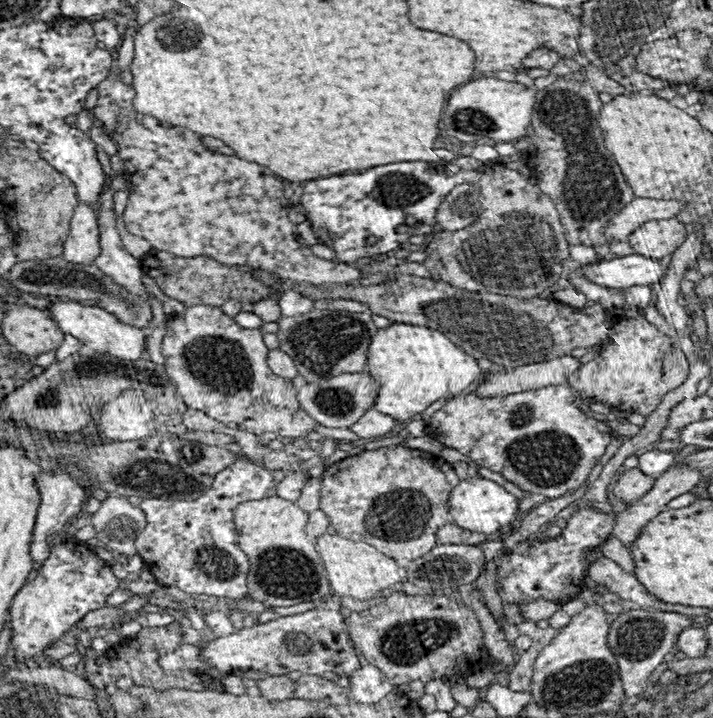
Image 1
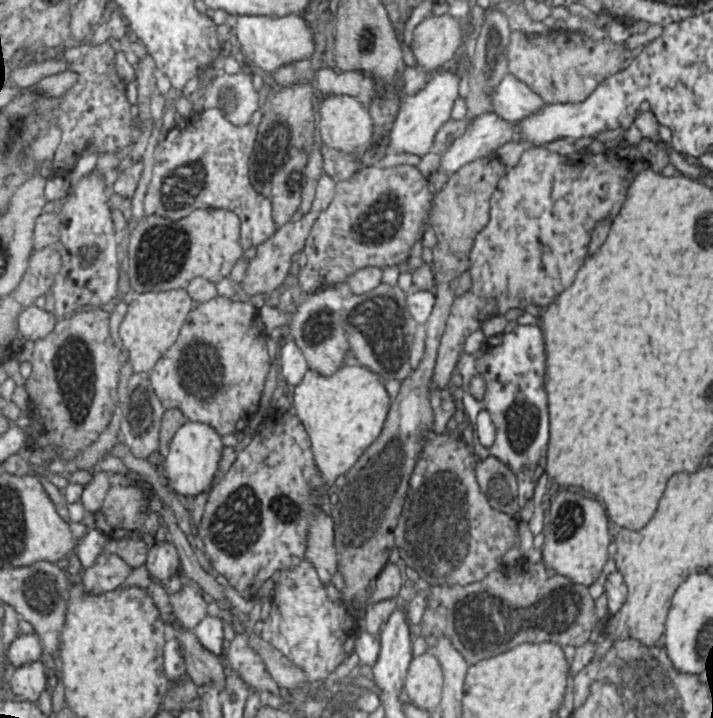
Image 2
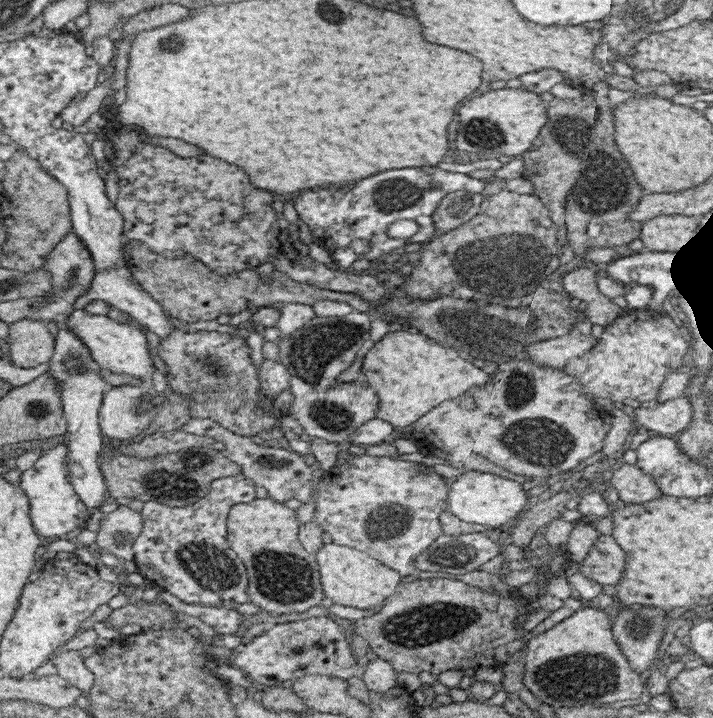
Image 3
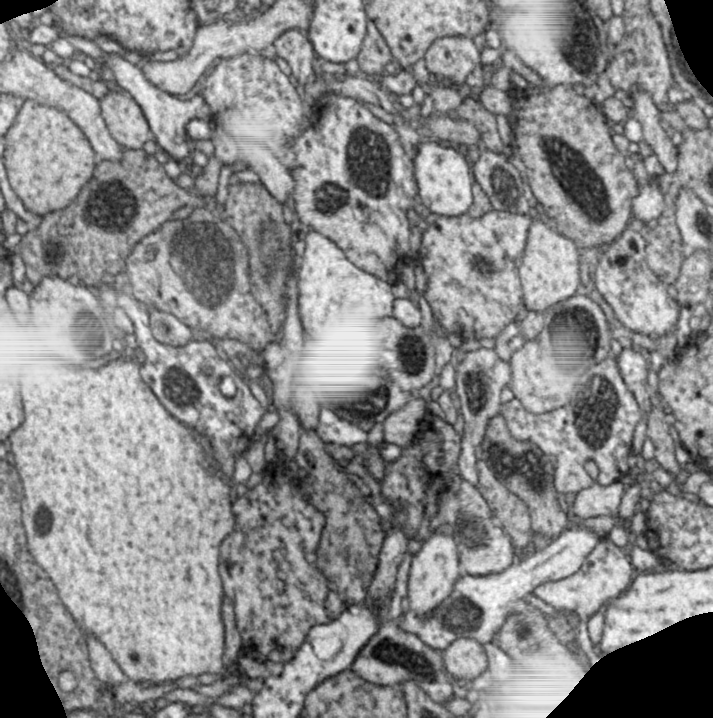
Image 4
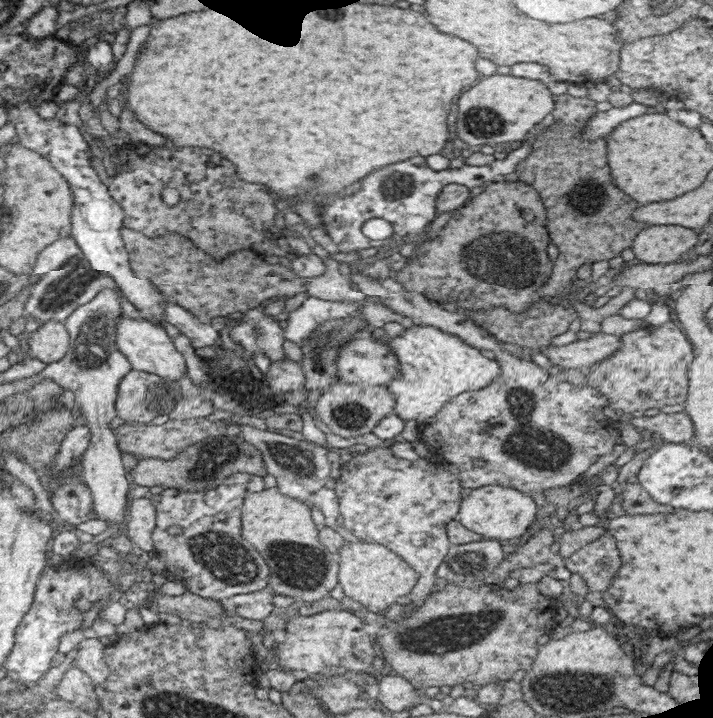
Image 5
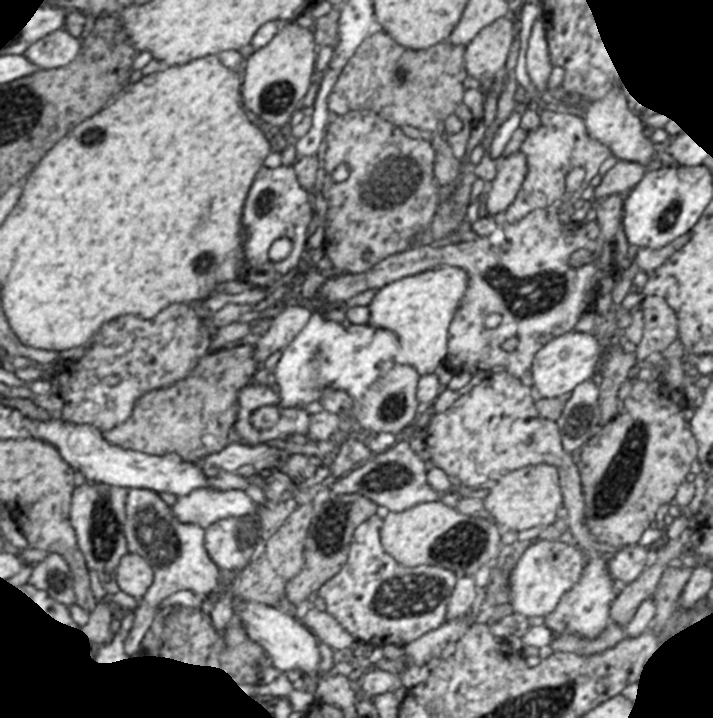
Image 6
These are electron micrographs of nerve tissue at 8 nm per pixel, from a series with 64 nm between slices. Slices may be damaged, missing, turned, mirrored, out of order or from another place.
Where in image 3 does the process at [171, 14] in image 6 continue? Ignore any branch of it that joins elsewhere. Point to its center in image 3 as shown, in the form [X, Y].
[456, 5]

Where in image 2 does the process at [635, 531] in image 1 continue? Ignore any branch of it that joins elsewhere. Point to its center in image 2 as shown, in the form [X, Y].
[202, 665]

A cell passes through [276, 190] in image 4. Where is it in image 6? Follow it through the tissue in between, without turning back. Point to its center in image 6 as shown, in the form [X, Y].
[511, 174]

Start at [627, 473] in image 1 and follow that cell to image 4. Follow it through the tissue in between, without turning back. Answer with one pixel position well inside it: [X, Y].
[375, 55]

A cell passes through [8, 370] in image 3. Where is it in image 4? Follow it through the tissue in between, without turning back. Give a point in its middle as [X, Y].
[500, 669]

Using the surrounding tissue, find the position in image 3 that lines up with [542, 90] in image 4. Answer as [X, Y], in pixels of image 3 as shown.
[531, 628]

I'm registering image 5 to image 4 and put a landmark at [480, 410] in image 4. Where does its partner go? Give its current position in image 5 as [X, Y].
[267, 452]

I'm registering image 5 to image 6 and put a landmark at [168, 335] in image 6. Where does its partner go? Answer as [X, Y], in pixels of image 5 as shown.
[238, 205]

